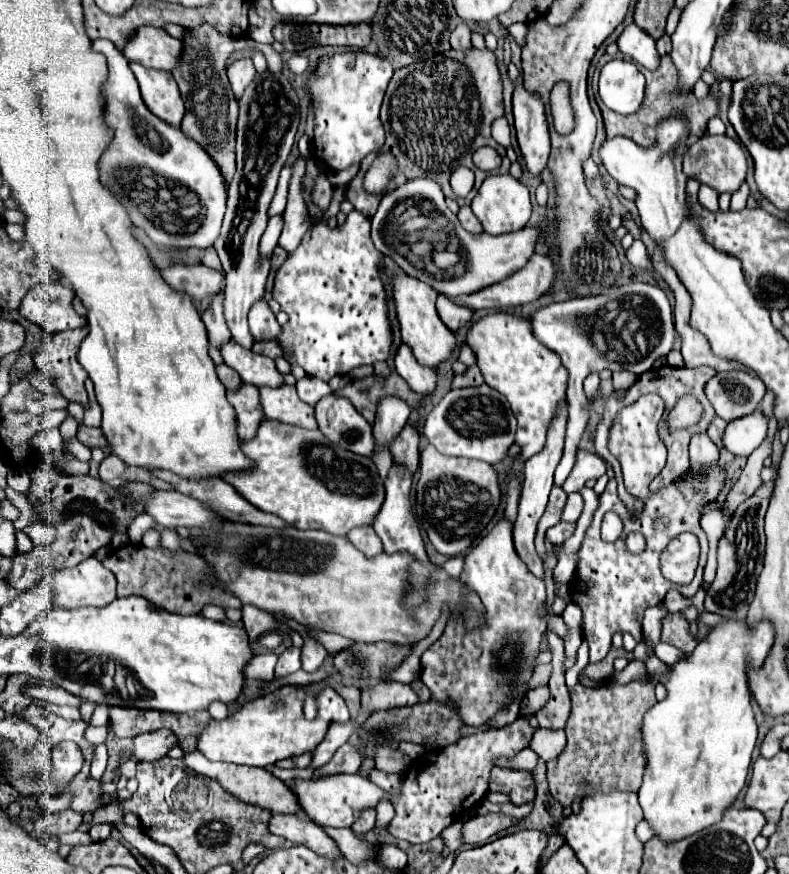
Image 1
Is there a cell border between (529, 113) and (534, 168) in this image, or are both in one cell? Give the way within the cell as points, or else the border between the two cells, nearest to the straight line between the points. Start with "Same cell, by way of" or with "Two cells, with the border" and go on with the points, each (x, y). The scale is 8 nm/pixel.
Same cell, by way of (523, 136)

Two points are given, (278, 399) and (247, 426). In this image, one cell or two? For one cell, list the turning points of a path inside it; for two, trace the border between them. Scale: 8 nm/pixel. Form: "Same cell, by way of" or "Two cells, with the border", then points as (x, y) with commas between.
Two cells, with the border (259, 389), (260, 402), (262, 403), (265, 419)

